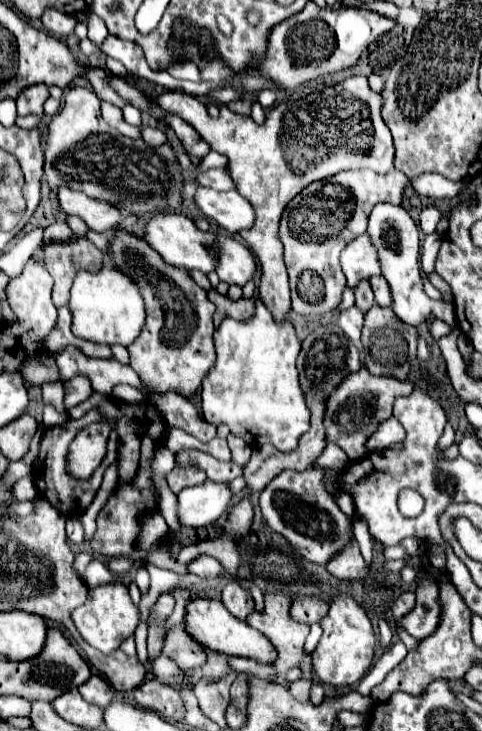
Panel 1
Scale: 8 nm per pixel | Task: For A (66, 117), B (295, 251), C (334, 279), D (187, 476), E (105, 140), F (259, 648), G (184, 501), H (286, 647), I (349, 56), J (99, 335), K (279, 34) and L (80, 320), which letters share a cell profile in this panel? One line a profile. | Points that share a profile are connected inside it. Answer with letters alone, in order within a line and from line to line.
A E
B C
D
F
G
H
I K
J L

